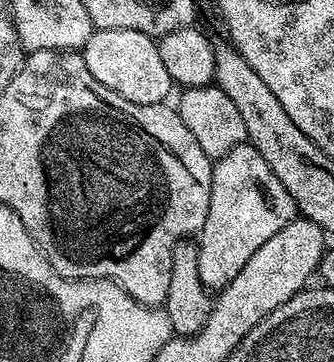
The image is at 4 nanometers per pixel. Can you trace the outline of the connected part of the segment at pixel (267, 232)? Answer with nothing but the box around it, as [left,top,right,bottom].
[196,146,295,292]

